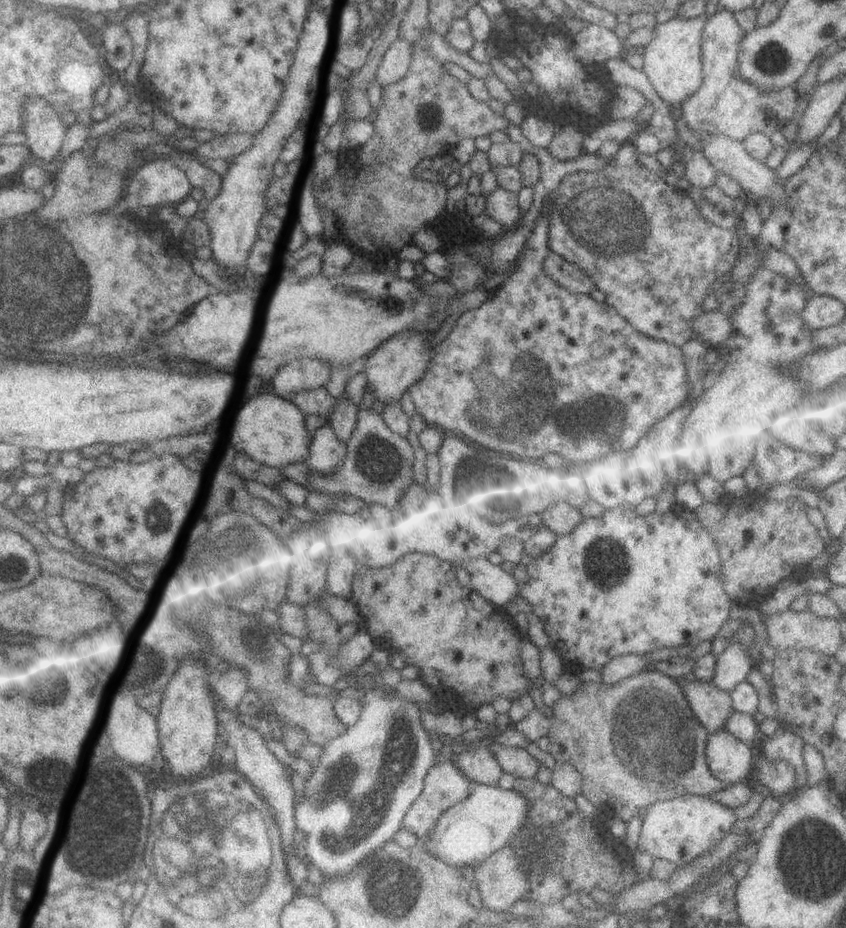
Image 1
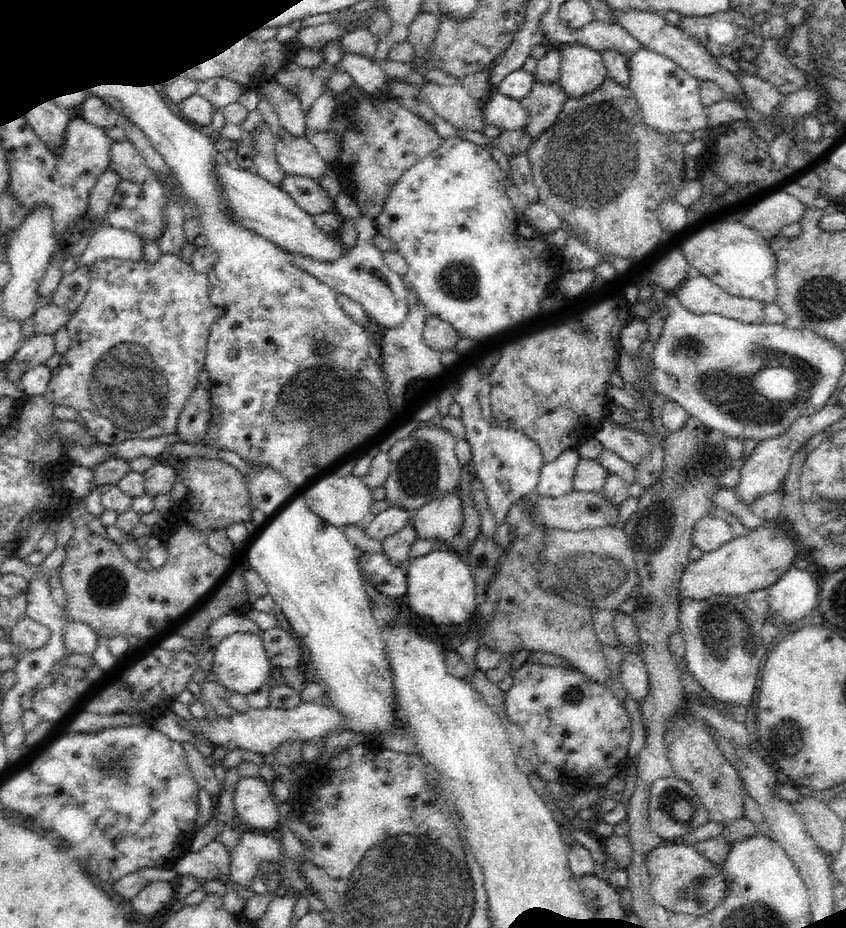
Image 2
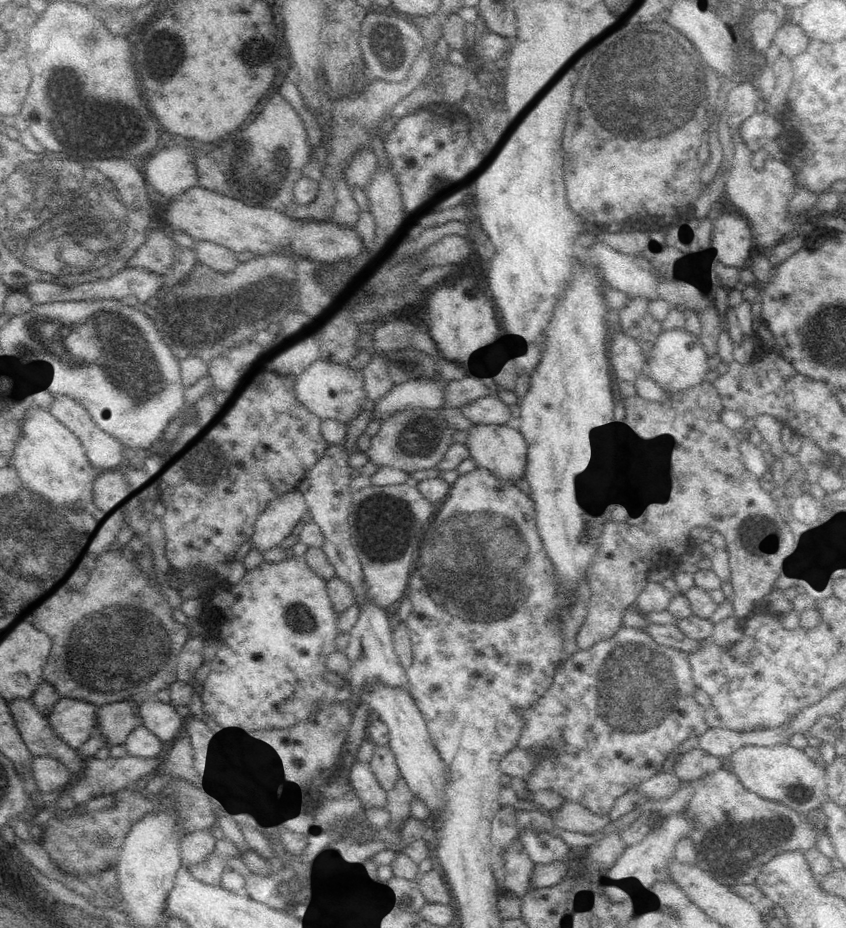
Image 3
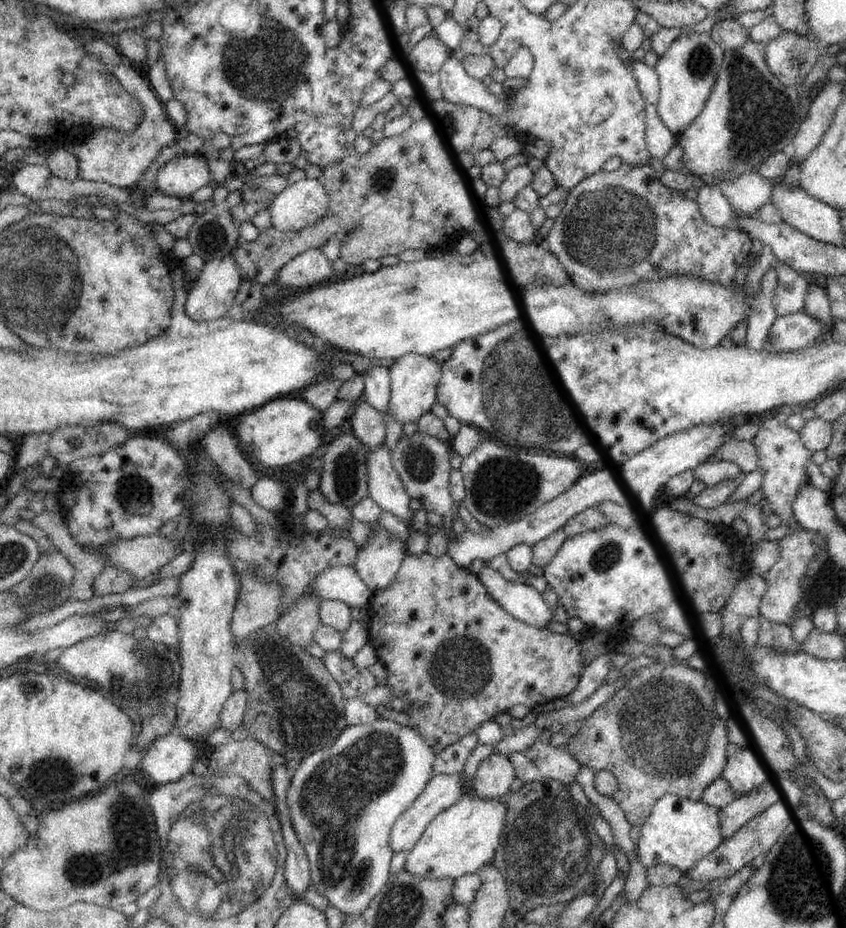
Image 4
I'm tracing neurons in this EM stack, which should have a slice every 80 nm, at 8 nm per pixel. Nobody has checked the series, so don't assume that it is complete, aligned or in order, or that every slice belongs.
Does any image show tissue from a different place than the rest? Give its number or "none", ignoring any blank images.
none

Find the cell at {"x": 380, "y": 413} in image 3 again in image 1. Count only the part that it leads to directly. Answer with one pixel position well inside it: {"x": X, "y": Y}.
{"x": 328, "y": 452}

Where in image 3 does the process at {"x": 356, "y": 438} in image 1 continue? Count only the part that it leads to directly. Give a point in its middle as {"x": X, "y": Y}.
{"x": 415, "y": 441}

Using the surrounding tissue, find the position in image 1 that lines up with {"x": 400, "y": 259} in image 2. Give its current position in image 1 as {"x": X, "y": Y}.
{"x": 641, "y": 517}

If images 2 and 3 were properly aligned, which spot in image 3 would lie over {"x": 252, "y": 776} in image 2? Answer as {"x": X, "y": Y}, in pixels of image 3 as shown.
{"x": 721, "y": 259}

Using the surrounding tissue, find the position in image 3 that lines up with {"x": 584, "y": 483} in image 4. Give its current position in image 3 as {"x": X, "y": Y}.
{"x": 375, "y": 601}

